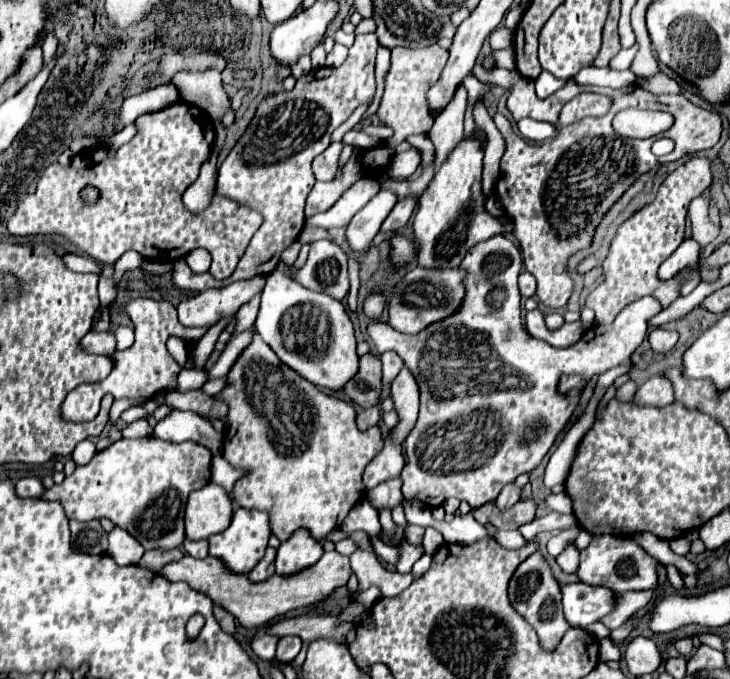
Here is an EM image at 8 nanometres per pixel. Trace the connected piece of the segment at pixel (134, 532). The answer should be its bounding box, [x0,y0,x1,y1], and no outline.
[39,436,211,550]

